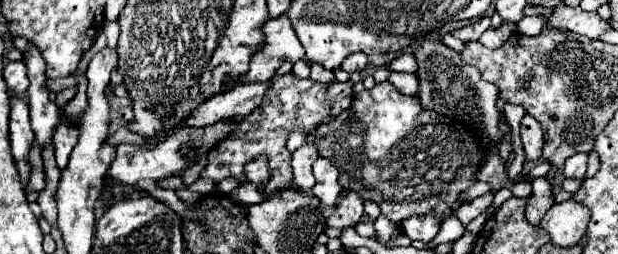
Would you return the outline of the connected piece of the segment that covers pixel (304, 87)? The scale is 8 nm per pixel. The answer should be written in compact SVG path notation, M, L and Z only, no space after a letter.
M293 72L275 76L271 88L267 90L267 98L263 98L263 106L255 110L255 114L249 114L243 118L235 130L219 144L211 154L207 154L207 168L203 170L201 178L211 178L215 184L219 184L225 178L239 178L241 182L247 182L243 178L243 166L255 158L257 154L267 154L273 176L265 184L265 196L271 196L283 188L289 186L293 180L291 174L291 154L285 146L289 132L299 130L305 134L313 134L313 130L319 124L331 122L335 116L339 116L343 110L351 106L353 100L353 82L331 82L321 84L311 78L301 80Z

